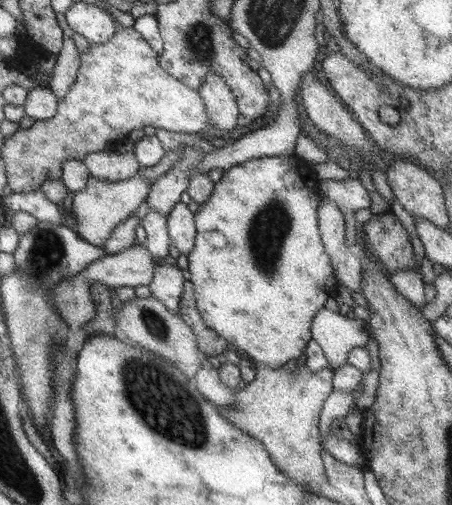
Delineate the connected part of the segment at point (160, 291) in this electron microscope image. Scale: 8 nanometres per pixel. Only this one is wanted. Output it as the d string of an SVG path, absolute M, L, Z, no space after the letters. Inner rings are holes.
M165 263L157 264L148 287L151 294L162 303L170 313L177 315L184 277L180 269L176 266L177 265Z

